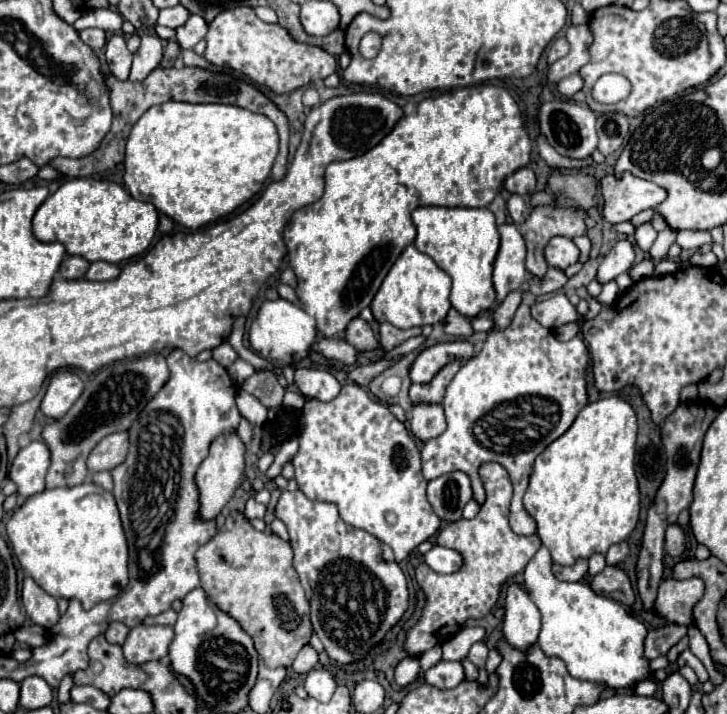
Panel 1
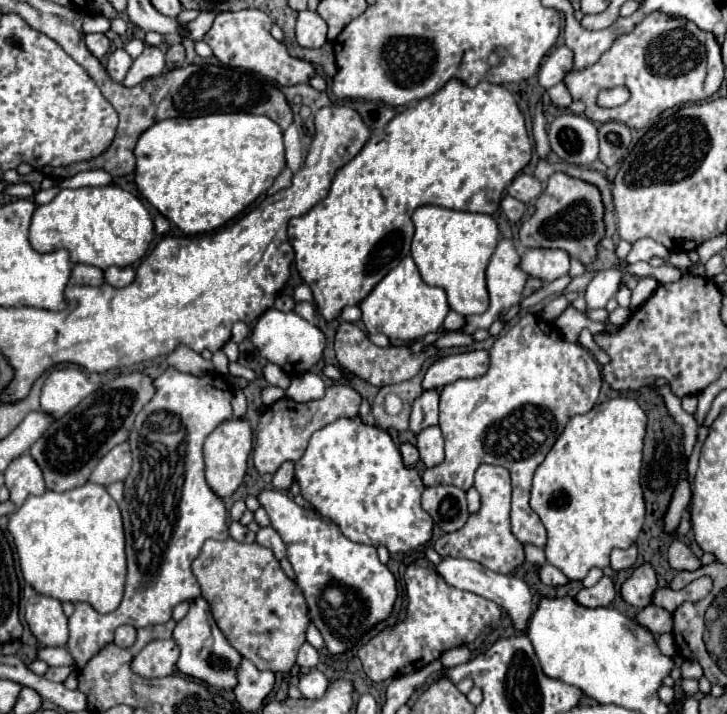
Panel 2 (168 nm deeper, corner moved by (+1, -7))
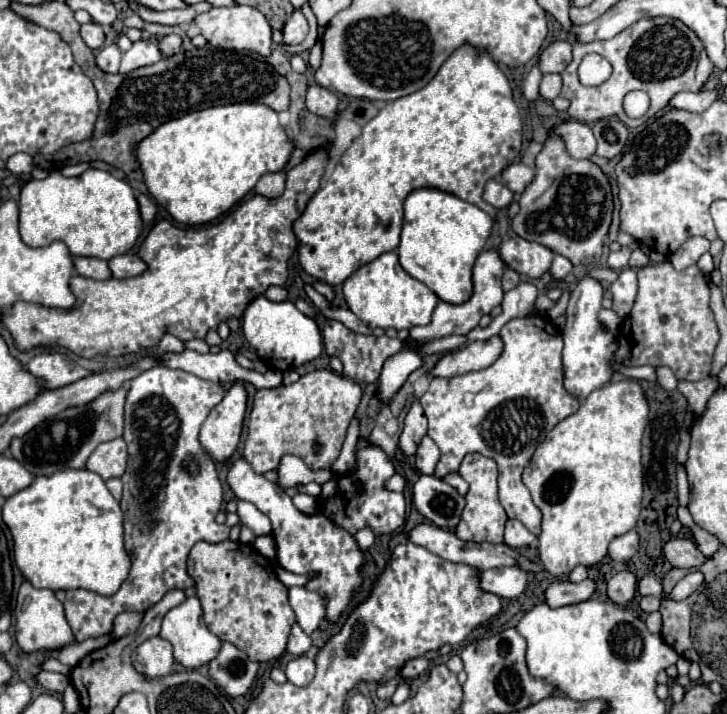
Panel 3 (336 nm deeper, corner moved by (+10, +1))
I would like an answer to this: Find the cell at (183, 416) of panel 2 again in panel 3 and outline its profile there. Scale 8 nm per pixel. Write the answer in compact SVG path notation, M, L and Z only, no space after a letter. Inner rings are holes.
M158 365L130 381L124 413L128 469L122 477L124 493L120 505L124 513L124 543L132 567L126 581L112 597L102 597L86 589L66 593L64 611L74 639L84 641L88 637L108 635L118 613L144 613L168 591L192 587L194 581L186 571L186 557L192 545L200 539L214 543L228 539L230 527L214 521L222 505L222 485L216 465L198 441L200 425L222 399L224 389L220 383ZM186 459L198 463L196 475L184 467Z

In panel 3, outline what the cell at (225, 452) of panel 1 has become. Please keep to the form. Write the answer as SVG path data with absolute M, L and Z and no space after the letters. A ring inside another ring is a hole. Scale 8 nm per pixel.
M236 383L226 393L226 397L210 411L208 419L200 429L202 449L212 457L212 461L224 463L232 457L240 441L244 413L246 391L240 383Z

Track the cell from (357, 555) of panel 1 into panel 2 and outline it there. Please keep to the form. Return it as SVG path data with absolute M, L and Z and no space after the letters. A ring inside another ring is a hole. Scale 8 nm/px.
M277 489L261 491L257 501L287 545L287 559L305 595L311 621L321 629L329 653L339 655L351 649L365 631L389 617L397 599L397 585L393 573L379 561L373 545L349 541L329 517L299 507L289 495Z

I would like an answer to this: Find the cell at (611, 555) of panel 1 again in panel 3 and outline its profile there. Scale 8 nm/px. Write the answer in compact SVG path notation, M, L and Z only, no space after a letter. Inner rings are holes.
M628 531L610 543L608 557L612 561L628 561L636 551L638 551L638 533Z

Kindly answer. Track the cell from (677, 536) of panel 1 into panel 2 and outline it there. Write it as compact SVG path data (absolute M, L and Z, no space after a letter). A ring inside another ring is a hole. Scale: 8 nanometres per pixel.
M673 541L669 547L669 565L675 571L695 571L701 567L699 557L693 555L693 551L681 543L681 541Z

